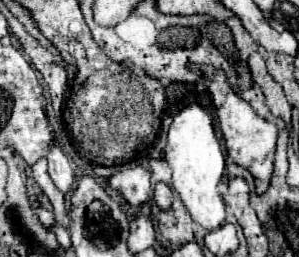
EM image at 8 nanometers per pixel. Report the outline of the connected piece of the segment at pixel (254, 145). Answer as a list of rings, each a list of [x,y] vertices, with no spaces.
[[[212,70],[210,74],[210,94],[216,104],[216,114],[218,114],[218,124],[222,128],[222,136],[226,140],[226,152],[228,156],[248,168],[256,180],[256,192],[264,194],[270,186],[270,178],[274,172],[274,152],[276,152],[276,140],[278,140],[278,128],[276,124],[260,118],[254,108],[242,100],[232,86],[228,84],[228,78],[222,70]]]

